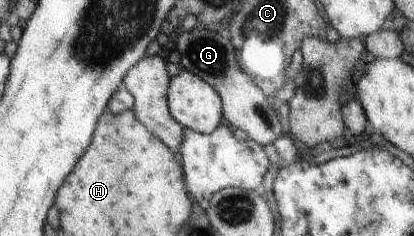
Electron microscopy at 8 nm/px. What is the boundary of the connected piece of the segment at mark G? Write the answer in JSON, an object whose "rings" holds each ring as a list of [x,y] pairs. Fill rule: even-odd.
{"rings":[[[198,25],[190,31],[179,31],[178,45],[179,55],[181,55],[179,66],[198,75],[215,89],[222,101],[222,113],[233,127],[245,131],[248,139],[256,141],[263,147],[272,144],[284,134],[285,121],[269,105],[260,87],[247,77],[244,71],[241,71],[237,63],[237,53],[229,39],[223,39],[219,33]]]}

